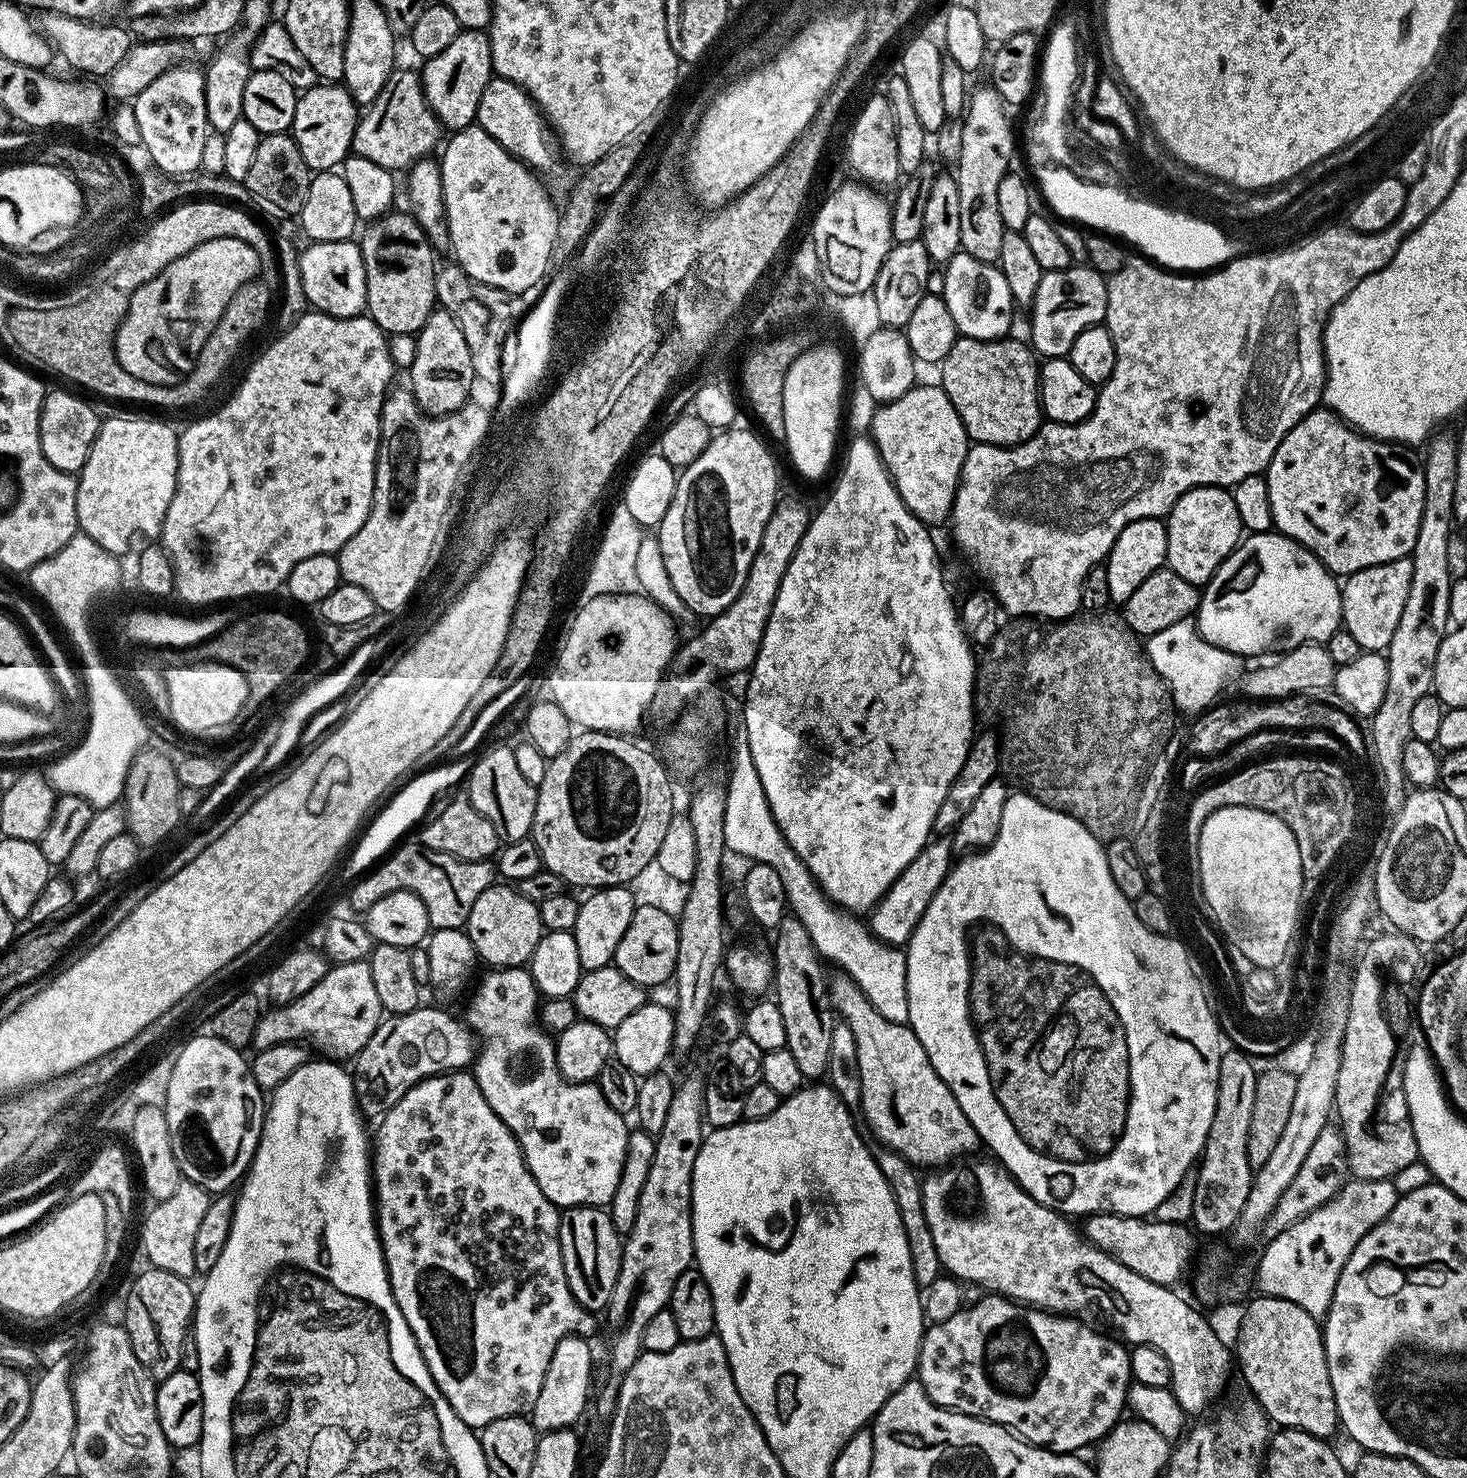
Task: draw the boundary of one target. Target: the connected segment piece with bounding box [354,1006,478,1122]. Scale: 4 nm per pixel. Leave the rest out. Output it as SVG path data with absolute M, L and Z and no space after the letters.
M415 1008L410 1014L401 1016L389 1015L381 1019L380 1025L374 1030L370 1042L354 1058L354 1083L356 1086L356 1106L365 1121L379 1122L393 1106L400 1101L402 1094L410 1090L427 1076L443 1076L445 1072L464 1070L475 1061L478 1051L478 1040L471 1028L463 1019L451 1016L440 1008Z

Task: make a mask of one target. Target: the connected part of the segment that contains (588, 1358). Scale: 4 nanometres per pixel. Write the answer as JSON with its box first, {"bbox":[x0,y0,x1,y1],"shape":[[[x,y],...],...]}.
{"bbox":[530,1334,592,1433],"shape":[[[569,1334],[554,1348],[554,1356],[550,1358],[542,1388],[530,1409],[530,1419],[537,1433],[573,1427],[583,1414],[587,1402],[589,1405],[592,1394],[592,1350],[585,1340],[581,1335]]]}

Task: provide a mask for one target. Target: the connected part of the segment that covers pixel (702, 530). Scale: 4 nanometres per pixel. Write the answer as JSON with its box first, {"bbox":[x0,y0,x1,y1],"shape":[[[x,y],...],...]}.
{"bbox":[658,427,778,618],"shape":[[[738,427],[717,431],[706,450],[679,473],[673,500],[658,525],[658,541],[670,583],[682,602],[700,618],[722,614],[722,610],[738,598],[746,574],[750,574],[750,562],[754,562],[754,554],[758,554],[762,530],[766,530],[766,522],[778,503],[775,458],[754,433]]]}

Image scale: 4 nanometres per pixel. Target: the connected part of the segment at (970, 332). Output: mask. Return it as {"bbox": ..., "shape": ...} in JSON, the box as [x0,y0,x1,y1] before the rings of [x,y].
{"bbox":[943,250,1014,340],"shape":[[[959,250],[943,265],[945,278],[943,292],[946,310],[954,318],[954,326],[960,336],[969,336],[979,340],[1002,340],[1012,328],[1012,308],[1014,301],[1010,286],[1006,283],[1006,274],[996,264],[987,264],[970,253]]]}

